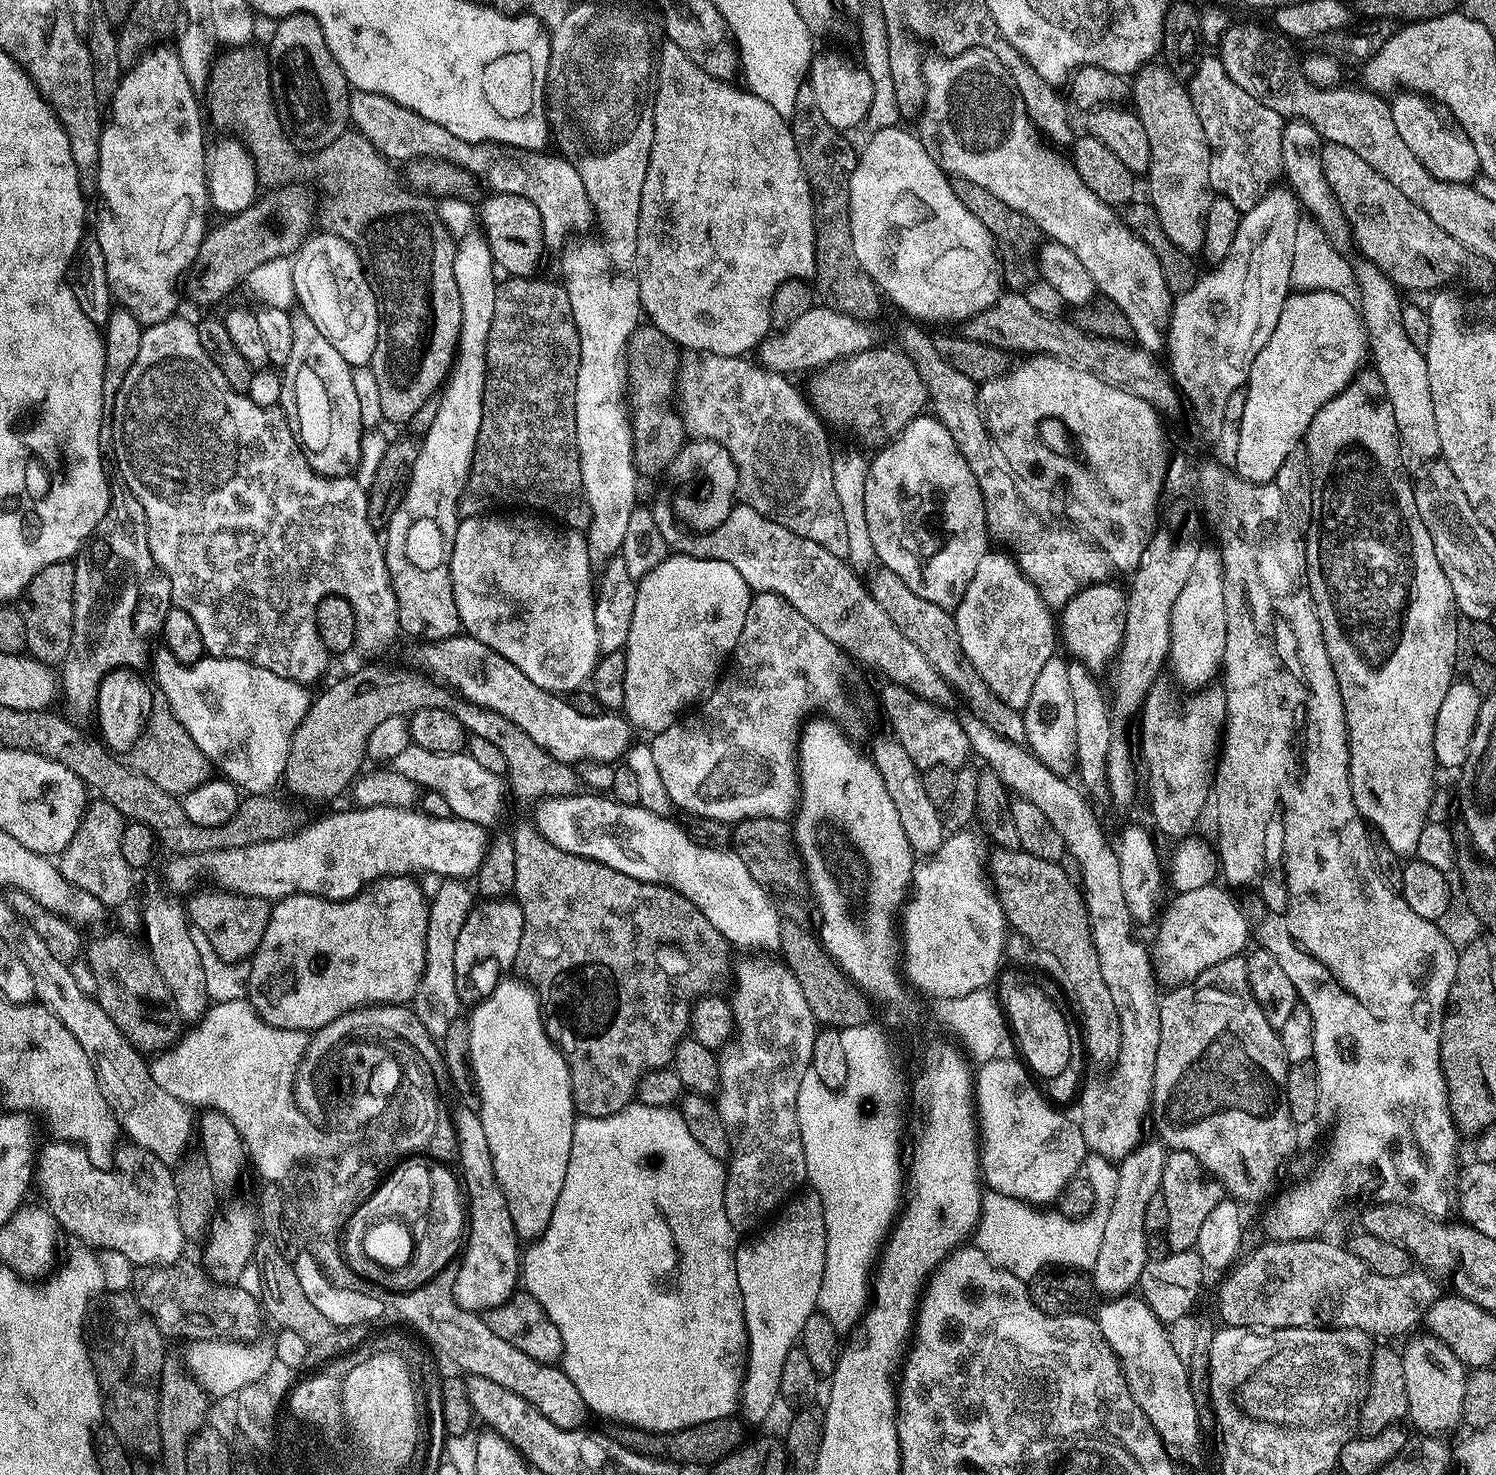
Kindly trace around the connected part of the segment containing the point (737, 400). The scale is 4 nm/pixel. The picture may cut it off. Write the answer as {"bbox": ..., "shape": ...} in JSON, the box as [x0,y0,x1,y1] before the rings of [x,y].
{"bbox":[678,351,850,561],"shape":[[[685,351],[680,362],[678,377],[678,402],[684,417],[684,426],[693,437],[713,440],[726,446],[726,450],[730,450],[730,458],[734,458],[736,469],[740,471],[738,496],[743,503],[758,510],[758,514],[769,516],[774,522],[778,522],[778,526],[786,526],[786,530],[794,530],[794,534],[802,534],[802,538],[810,538],[810,542],[818,542],[818,546],[830,550],[830,554],[834,554],[839,560],[847,561],[850,545],[846,534],[846,522],[842,518],[842,505],[838,502],[838,494],[834,494],[834,474],[832,473],[834,448],[828,445],[828,432],[824,429],[823,422],[816,417],[815,410],[804,401],[803,394],[788,380],[791,379],[785,373],[771,372],[756,362],[751,364],[744,356],[723,356],[709,352]]]}

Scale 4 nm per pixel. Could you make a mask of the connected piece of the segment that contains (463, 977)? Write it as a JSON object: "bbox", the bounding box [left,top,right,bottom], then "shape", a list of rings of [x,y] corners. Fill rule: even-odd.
{"bbox":[454,898,524,1006],"shape":[[[484,898],[473,903],[458,943],[454,945],[454,974],[460,991],[460,999],[472,1006],[485,1000],[487,996],[505,979],[511,964],[517,963],[516,955],[524,933],[524,915],[519,903],[512,898]]]}

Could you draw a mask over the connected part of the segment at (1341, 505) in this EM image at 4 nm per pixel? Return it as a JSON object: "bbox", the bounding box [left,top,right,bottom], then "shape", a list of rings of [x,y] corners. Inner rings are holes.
{"bbox":[1306,370,1456,853],"shape":[[[1361,370],[1357,372],[1352,381],[1342,389],[1337,396],[1330,398],[1330,402],[1326,402],[1326,406],[1322,406],[1322,410],[1318,410],[1318,414],[1314,414],[1314,422],[1310,422],[1308,434],[1306,437],[1308,445],[1308,457],[1310,458],[1310,466],[1312,467],[1312,489],[1314,490],[1314,506],[1312,507],[1312,521],[1306,529],[1306,562],[1308,563],[1308,589],[1312,595],[1312,600],[1316,604],[1316,613],[1318,614],[1318,622],[1322,626],[1322,638],[1326,646],[1326,654],[1330,658],[1330,666],[1334,670],[1334,674],[1338,678],[1338,686],[1342,694],[1342,702],[1344,703],[1344,721],[1348,727],[1348,773],[1350,774],[1350,786],[1352,787],[1352,801],[1358,810],[1358,814],[1363,818],[1373,829],[1384,835],[1384,840],[1396,852],[1415,853],[1418,846],[1418,834],[1422,834],[1424,825],[1429,823],[1428,807],[1432,804],[1432,775],[1438,771],[1438,763],[1435,758],[1434,746],[1434,726],[1435,720],[1438,718],[1438,710],[1441,709],[1442,700],[1446,697],[1446,692],[1454,681],[1452,675],[1452,667],[1456,664],[1456,624],[1452,621],[1452,612],[1454,613],[1454,601],[1452,599],[1452,591],[1450,590],[1450,582],[1446,582],[1446,574],[1442,574],[1442,566],[1438,566],[1438,554],[1434,554],[1434,542],[1430,542],[1430,534],[1426,530],[1426,526],[1422,522],[1422,518],[1418,514],[1418,506],[1416,505],[1416,493],[1410,490],[1410,478],[1408,482],[1407,476],[1400,469],[1400,460],[1402,461],[1402,449],[1400,446],[1400,435],[1398,434],[1398,426],[1394,422],[1394,406],[1390,406],[1390,398],[1386,394],[1386,386],[1382,386],[1382,378],[1374,370]]]}

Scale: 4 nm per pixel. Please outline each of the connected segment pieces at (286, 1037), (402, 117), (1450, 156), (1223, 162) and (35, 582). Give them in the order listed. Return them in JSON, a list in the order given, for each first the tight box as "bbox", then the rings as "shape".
[{"bbox":[149,999,310,1181],"shape":[[[247,999],[235,1000],[234,1002],[222,1002],[221,1004],[213,1003],[208,1011],[200,1017],[198,1023],[189,1032],[183,1031],[181,1036],[168,1047],[159,1051],[153,1061],[149,1061],[149,1072],[151,1078],[161,1086],[168,1094],[178,1098],[183,1104],[195,1106],[195,1104],[202,1104],[201,1107],[213,1108],[220,1111],[234,1124],[237,1130],[243,1137],[243,1143],[246,1145],[247,1151],[250,1153],[250,1158],[256,1162],[260,1167],[261,1177],[268,1181],[272,1176],[284,1176],[284,1172],[288,1172],[288,1164],[292,1164],[292,1155],[294,1154],[294,1142],[298,1142],[306,1135],[308,1124],[304,1124],[304,1120],[300,1120],[302,1110],[296,1105],[296,1078],[300,1070],[300,1063],[304,1060],[306,1050],[310,1047],[309,1033],[302,1030],[286,1030],[278,1026],[270,1026],[264,1021],[261,1016],[252,1009],[251,1004]]]},{"bbox":[348,91,592,249],"shape":[[[353,91],[348,101],[348,114],[351,127],[393,162],[436,160],[432,162],[443,162],[465,173],[468,171],[476,176],[484,176],[493,193],[518,194],[529,200],[538,210],[544,227],[544,242],[549,249],[558,247],[567,238],[568,231],[576,224],[572,216],[584,216],[592,212],[592,203],[586,194],[586,186],[582,186],[578,170],[559,155],[505,154],[499,147],[487,143],[467,144],[462,142],[462,138],[454,138],[454,134],[440,124],[430,122],[373,92]]]},{"bbox":[1390,90,1480,184],"shape":[[[1411,90],[1397,91],[1390,100],[1390,114],[1394,114],[1394,127],[1398,135],[1414,153],[1414,158],[1418,158],[1418,162],[1422,162],[1422,166],[1434,174],[1434,178],[1459,184],[1475,181],[1480,172],[1480,163],[1470,138],[1455,127],[1448,128],[1449,121],[1444,121],[1436,111],[1437,105],[1429,97]]]},{"bbox":[1186,55,1285,214],"shape":[[[1215,55],[1205,60],[1203,57],[1197,63],[1196,72],[1186,87],[1212,152],[1209,189],[1217,197],[1230,201],[1242,214],[1249,212],[1281,179],[1285,117],[1270,110],[1270,106],[1262,106],[1258,98],[1246,94],[1242,86],[1225,74]]]},{"bbox":[19,560,75,666],"shape":[[[63,560],[57,564],[46,566],[28,583],[28,587],[22,593],[22,601],[19,605],[20,613],[26,622],[26,642],[24,643],[27,655],[49,666],[63,665],[64,660],[70,654],[70,638],[72,637],[72,619],[74,618],[74,570],[75,563]]]}]

